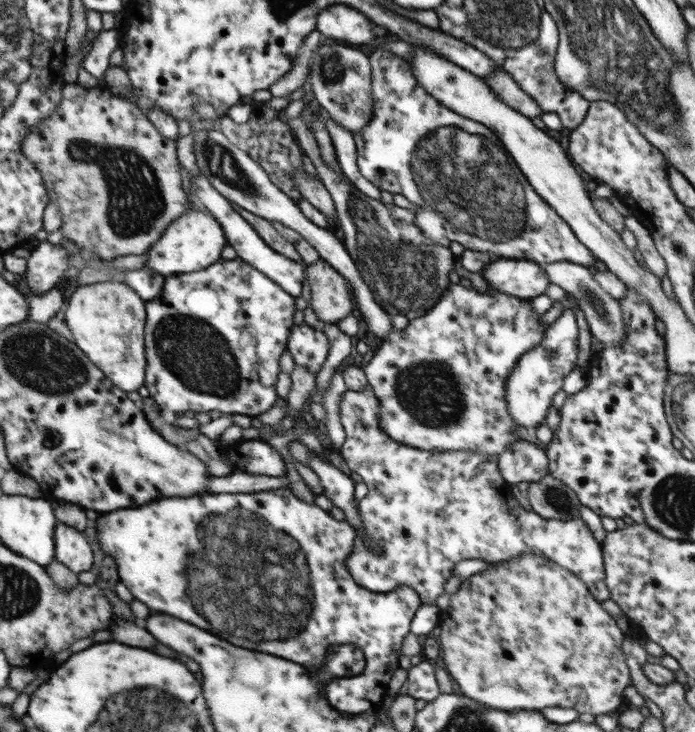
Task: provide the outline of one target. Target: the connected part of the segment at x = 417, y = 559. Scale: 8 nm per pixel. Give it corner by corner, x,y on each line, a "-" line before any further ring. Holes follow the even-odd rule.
366,385
360,392
347,390
345,395
342,396
342,401
340,401
340,420
345,430
345,441
341,446
341,455
346,461
346,464
351,468
351,471
357,472
362,476
368,488
368,493
365,497
358,501
361,524
365,527
363,528
363,533
360,533
355,538
352,552
350,557
347,558
347,569
354,582
358,582
360,586
368,588
371,591
391,591
398,585
406,585
412,587
420,595
420,602
422,602
422,604
430,605
436,604
438,597
442,596
444,593
444,584
446,584
446,581
452,576
453,568
461,560
482,559
486,562
497,563
519,557
519,555
532,553
538,557
544,557
550,561
554,561
557,565
574,573
584,582
587,589
594,595
596,600
602,602
610,599
611,594
605,581
606,573
601,542
594,539
592,532
588,529
588,525
586,525
581,518
567,521
545,519
537,512
533,512
532,509
525,511
521,508
522,504
520,504
515,498
514,492
512,492
512,485
504,480
498,468
499,455
477,453
467,450
451,450
451,452
427,451
408,446
401,442
396,442
396,440
388,436
388,433
385,433
381,429
379,425
378,407
380,407
380,402
376,400
373,388
370,385
-
365,536
369,536
369,538
381,548
381,553
376,554
369,549

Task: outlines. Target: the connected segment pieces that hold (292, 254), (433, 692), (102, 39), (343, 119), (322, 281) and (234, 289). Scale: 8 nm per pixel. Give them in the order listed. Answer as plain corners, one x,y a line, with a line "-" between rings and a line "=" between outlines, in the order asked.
234,203
231,205
238,214
241,214
245,220
250,223
250,226
258,233
258,236
262,238
272,250
278,254
282,254
285,258
290,258
290,260
298,262
298,264
304,264
301,254
296,250
296,247
291,242
288,242
275,227
272,226
270,220
252,214
=
423,659
421,663
408,671
408,695
416,700
430,702
440,696
438,681
435,677
435,667
432,661
=
115,28
97,33
90,51
83,58
84,70
98,80
104,80
104,72
110,67
111,54
119,48
119,42
119,34
=
319,45
310,62
309,80
316,100
330,119
352,134
360,134
372,122
372,77
369,56
355,46
=
323,259
306,265
312,310
318,320
336,323
355,313
348,281
=
237,257
234,260
221,259
205,270
166,277
160,294
152,300
145,301
145,355
147,365
143,385
148,388
149,396
155,400
160,409
178,412
179,414
184,412
184,415
217,410
224,414
245,414
252,418
270,410
274,406
276,398
279,397
276,384
280,372
280,358
287,350
288,337
294,325
292,315
297,310
295,302
295,296
282,290
280,285
276,284
271,278
268,278
256,268
251,268
244,260

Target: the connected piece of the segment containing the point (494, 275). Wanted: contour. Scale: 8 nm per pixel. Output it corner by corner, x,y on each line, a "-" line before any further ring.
515,259
495,260
481,276
500,292
528,300
545,294
551,283
544,266

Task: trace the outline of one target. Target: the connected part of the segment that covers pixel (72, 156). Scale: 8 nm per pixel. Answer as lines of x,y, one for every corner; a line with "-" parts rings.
77,82
67,83
62,89
61,101
52,114
50,120
40,124
31,134
26,136
21,144
20,155
26,157
36,168
37,172
42,173
42,177
47,184
48,195
52,196
52,203
59,206
62,213
62,234
72,240
80,249
87,252
94,252
99,260
112,261
118,256
136,256
144,254
150,246
162,236
162,232
167,226
182,216
184,212
192,207
189,203
184,186
182,186
182,176
180,175
180,164
177,160
177,142
163,139
154,128
152,122
148,120
147,114
138,105
131,103
128,99
114,95
110,90
102,90
98,87
86,88

